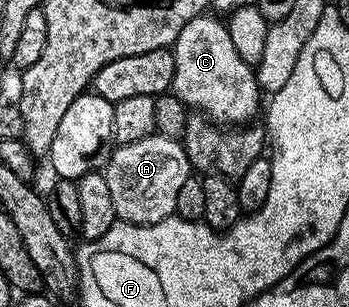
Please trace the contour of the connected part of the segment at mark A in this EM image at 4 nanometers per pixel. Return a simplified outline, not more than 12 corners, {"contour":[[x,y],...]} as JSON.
{"contour":[[181,141],[117,146],[104,183],[116,218],[175,216],[192,166]]}

